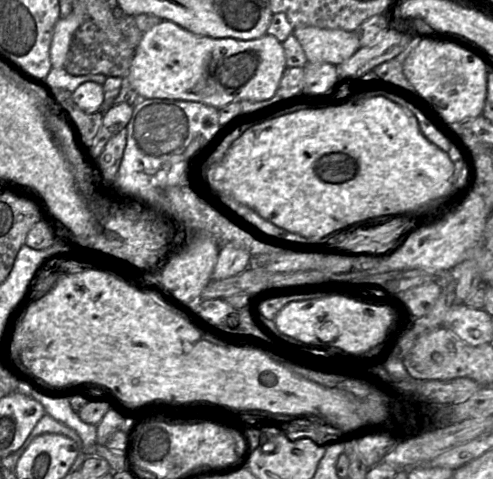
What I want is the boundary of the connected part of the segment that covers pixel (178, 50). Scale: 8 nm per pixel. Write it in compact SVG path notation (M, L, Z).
M162 21L143 33L126 77L142 98L194 101L220 109L230 103L270 99L275 94L285 69L282 44L273 36L265 34L247 41L215 39L197 36L172 22Z

